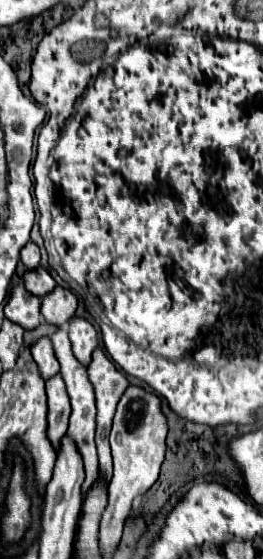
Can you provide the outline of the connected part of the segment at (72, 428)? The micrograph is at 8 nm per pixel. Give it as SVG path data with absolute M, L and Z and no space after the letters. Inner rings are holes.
M60 327L60 329L50 337L50 341L52 341L52 345L54 345L54 353L56 353L58 363L60 363L60 375L62 375L62 381L64 381L64 385L66 385L66 393L68 393L70 405L72 405L72 415L70 415L70 425L68 425L68 433L66 433L66 435L74 441L78 453L82 455L82 461L84 461L86 479L84 479L84 483L82 483L82 497L86 497L86 489L90 489L90 481L94 481L94 477L98 477L98 457L96 457L96 445L94 445L94 429L96 429L96 423L94 423L94 417L96 417L94 391L92 391L90 381L88 381L86 367L80 365L80 363L76 361L76 357L72 355L66 327Z

